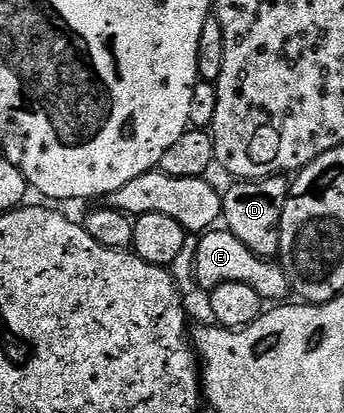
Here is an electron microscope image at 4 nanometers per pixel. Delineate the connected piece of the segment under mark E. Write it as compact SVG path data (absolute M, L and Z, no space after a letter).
M209 229L197 239L200 240L197 241L196 252L192 255L192 275L204 293L211 293L223 283L241 283L250 285L250 289L254 289L254 293L258 293L265 301L284 301L287 300L284 298L289 298L288 279L284 276L279 262L262 259L250 249L246 249L246 245L242 245L242 241L234 237L234 233L226 229Z

